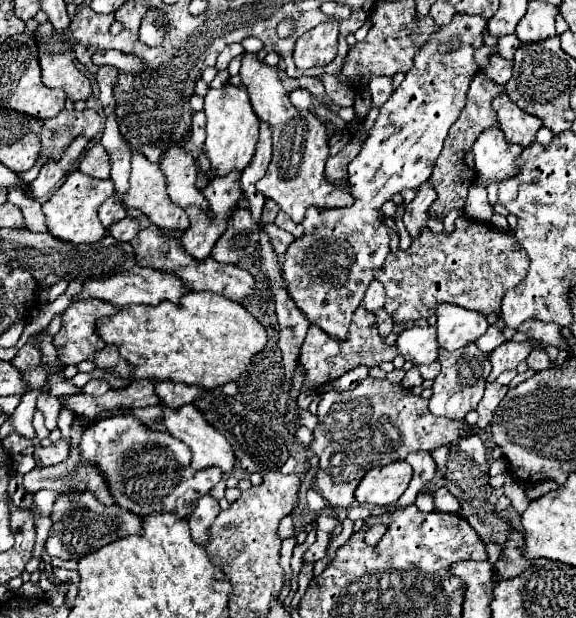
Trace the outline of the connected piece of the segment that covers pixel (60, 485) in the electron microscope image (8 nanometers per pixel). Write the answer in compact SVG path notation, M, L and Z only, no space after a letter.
M72 427L72 437L70 437L70 455L68 459L44 467L44 469L32 469L30 473L24 475L24 489L30 493L36 493L42 489L57 491L70 491L70 489L90 489L104 505L114 505L114 497L110 495L110 487L106 483L106 477L98 469L98 465L84 465L80 461L80 439L82 433L78 427Z

